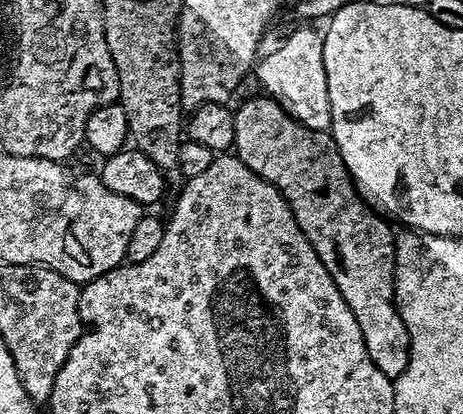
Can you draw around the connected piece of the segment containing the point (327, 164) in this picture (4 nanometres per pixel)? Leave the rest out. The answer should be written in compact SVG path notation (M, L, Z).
M259 96L242 102L240 110L235 110L235 156L288 200L306 239L310 239L318 259L322 259L326 271L330 271L330 279L334 279L342 299L346 299L346 307L354 311L354 319L358 319L358 327L362 327L370 359L374 359L376 366L387 377L400 377L408 366L412 344L406 323L396 308L396 242L391 229L393 226L360 196L342 163L342 155L331 132L306 127L285 113L284 108L271 97Z

